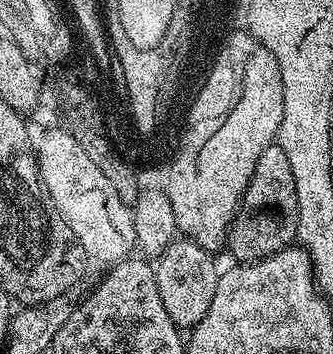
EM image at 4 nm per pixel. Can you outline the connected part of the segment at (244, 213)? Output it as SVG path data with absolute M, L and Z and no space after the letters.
M278 143L269 144L260 154L260 162L256 162L256 170L248 182L246 192L242 196L242 204L234 215L234 223L230 233L226 235L226 244L238 262L253 262L263 260L280 250L291 247L298 234L298 199L296 198L296 178L292 178L292 162L288 162L288 154L280 150Z

